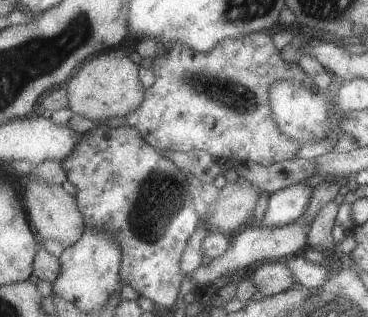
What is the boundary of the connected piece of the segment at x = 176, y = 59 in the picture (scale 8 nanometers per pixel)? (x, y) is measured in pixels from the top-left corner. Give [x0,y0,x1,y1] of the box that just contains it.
[127,32,319,167]

